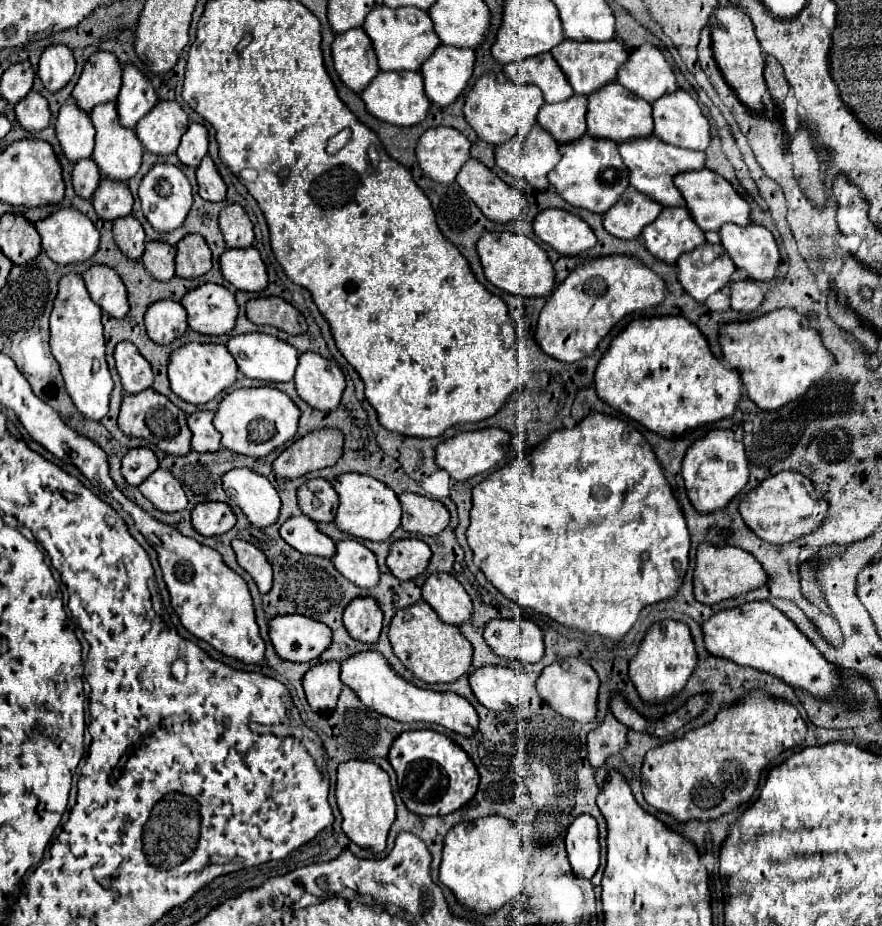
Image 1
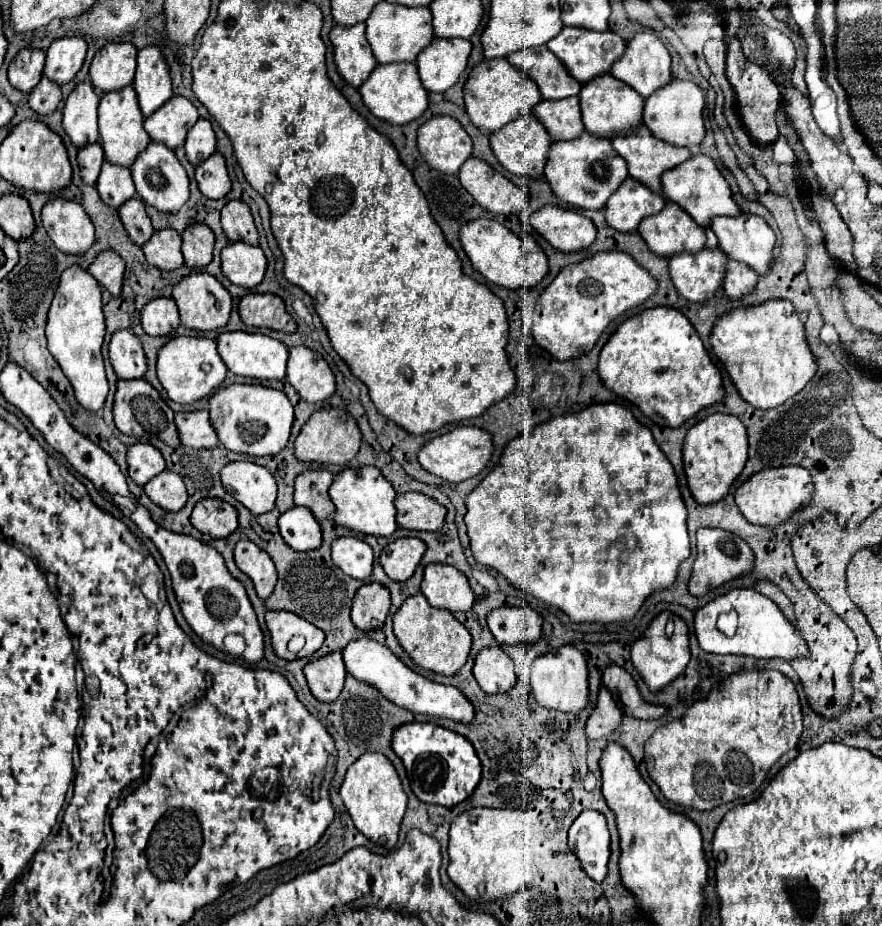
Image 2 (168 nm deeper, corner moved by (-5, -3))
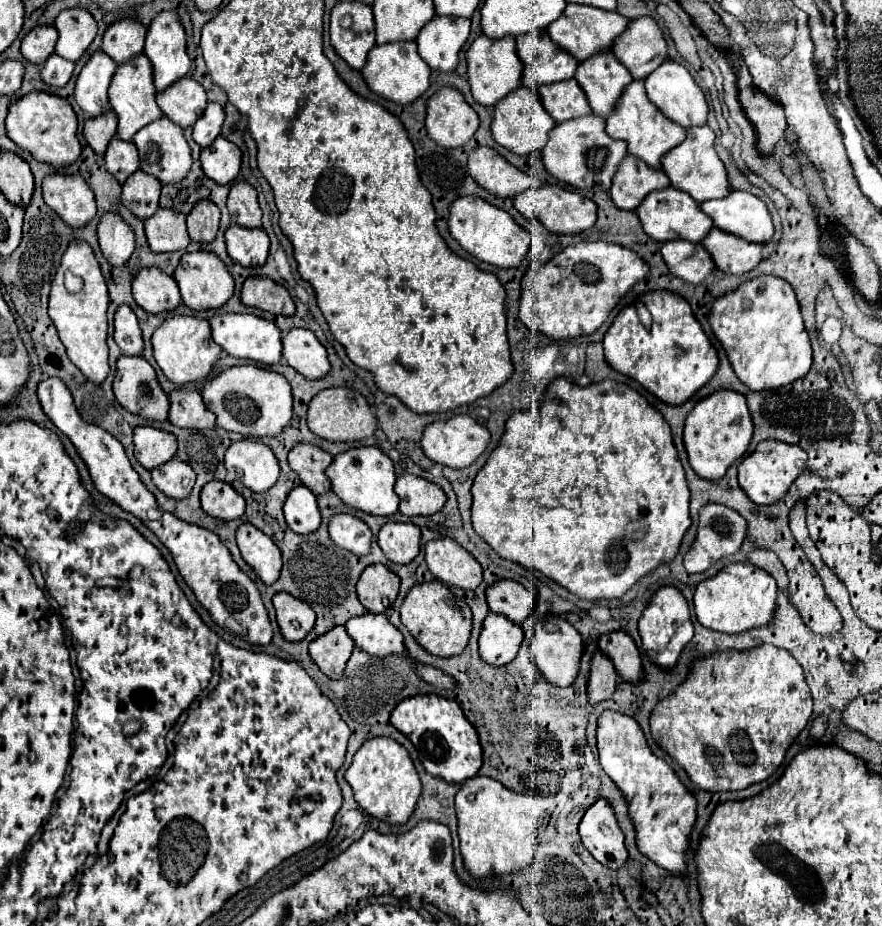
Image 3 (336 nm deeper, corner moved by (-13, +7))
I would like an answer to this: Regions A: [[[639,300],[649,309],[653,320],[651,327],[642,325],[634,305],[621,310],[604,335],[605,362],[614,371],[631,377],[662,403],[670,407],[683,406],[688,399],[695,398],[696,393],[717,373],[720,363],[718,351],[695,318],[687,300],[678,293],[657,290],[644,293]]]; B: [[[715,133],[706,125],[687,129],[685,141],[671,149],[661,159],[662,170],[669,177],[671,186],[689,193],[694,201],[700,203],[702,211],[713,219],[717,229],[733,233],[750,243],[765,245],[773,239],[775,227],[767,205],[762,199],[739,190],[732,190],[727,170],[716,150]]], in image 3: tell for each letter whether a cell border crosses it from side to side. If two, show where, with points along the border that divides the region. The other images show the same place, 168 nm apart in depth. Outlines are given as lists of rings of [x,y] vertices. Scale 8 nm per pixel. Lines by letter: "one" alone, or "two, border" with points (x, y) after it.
A: one
B: two, border (732, 190), (727, 196), (704, 200), (700, 203)

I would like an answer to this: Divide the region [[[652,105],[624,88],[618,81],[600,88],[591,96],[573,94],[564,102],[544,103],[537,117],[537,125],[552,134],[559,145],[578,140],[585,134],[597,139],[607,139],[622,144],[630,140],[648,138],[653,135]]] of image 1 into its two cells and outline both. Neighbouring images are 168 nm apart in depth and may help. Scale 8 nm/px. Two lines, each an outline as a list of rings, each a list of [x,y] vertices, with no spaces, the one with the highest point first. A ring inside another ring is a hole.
[[[618,81],[587,96],[586,124],[589,136],[622,144],[653,135],[652,105],[624,88]]]
[[[575,93],[564,102],[544,103],[538,112],[537,125],[564,145],[587,134],[586,113],[587,97]]]

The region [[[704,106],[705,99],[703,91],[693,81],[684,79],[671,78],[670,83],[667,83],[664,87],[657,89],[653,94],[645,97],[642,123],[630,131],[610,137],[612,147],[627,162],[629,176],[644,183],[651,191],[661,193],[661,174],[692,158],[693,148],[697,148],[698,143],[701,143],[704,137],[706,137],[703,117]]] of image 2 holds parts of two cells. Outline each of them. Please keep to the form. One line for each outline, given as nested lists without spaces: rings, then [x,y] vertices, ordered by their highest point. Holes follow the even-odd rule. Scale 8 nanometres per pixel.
[[[671,78],[670,83],[644,98],[642,122],[651,130],[654,137],[661,139],[661,141],[669,142],[678,147],[697,148],[698,143],[701,143],[706,137],[703,117],[704,106],[704,93],[696,83],[684,79]]]
[[[643,122],[630,131],[612,135],[610,140],[612,147],[615,148],[618,155],[621,155],[621,157],[625,159],[625,162],[627,162],[629,176],[644,183],[647,188],[656,193],[662,192],[661,174],[664,174],[664,171],[668,169],[677,167],[680,163],[686,162],[687,159],[692,158],[694,152],[693,149],[678,147],[669,142],[657,139]]]

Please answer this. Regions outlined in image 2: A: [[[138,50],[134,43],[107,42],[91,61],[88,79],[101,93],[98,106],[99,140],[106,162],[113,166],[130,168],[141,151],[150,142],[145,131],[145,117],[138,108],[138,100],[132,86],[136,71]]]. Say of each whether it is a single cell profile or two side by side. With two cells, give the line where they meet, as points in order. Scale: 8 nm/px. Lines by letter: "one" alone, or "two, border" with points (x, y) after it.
A: two, border (131, 84), (125, 84), (121, 88), (101, 94)

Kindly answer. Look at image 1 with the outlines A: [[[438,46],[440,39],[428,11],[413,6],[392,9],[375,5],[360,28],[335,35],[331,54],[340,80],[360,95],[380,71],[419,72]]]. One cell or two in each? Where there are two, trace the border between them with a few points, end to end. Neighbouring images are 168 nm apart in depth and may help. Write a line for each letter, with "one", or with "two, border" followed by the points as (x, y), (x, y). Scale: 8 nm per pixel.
A: two, border (361, 26), (371, 41), (371, 47), (377, 59), (377, 66), (381, 70)

